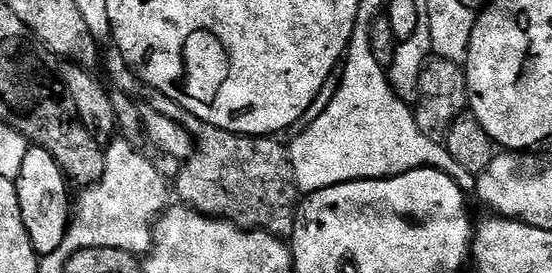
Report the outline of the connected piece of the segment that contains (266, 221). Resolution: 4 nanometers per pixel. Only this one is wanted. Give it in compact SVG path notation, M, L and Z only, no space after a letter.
M144 86L143 105L170 116L190 132L196 150L187 162L179 167L180 175L174 178L174 194L185 206L191 206L207 218L233 222L235 226L259 228L268 234L287 239L296 227L296 212L302 201L298 184L294 180L294 164L288 155L288 146L272 136L231 134L198 120L186 108L174 104L166 92Z

